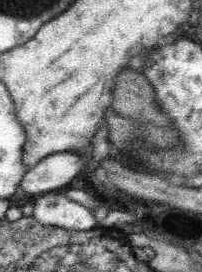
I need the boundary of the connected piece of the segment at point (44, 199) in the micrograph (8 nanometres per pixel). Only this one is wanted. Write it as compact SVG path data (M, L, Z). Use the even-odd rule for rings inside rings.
M62 191L40 194L34 201L32 217L42 225L88 231L97 226L90 210L64 197Z

